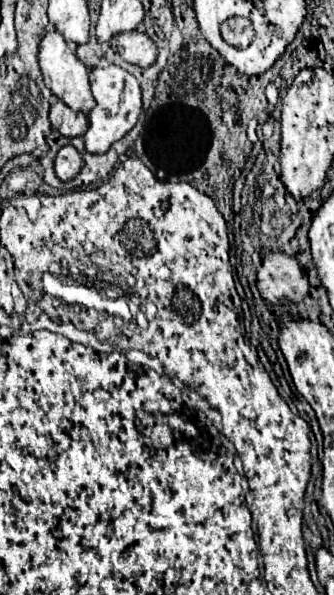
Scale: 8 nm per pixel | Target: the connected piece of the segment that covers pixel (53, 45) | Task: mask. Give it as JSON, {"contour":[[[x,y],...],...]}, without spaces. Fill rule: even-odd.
{"contour":[[[52,26],[40,38],[38,64],[40,64],[40,72],[44,76],[44,84],[66,106],[70,106],[72,110],[86,112],[86,114],[94,108],[94,100],[92,100],[92,92],[90,92],[90,82],[88,82],[88,68],[76,58],[76,54],[68,48],[64,36],[56,28],[52,28]]]}

